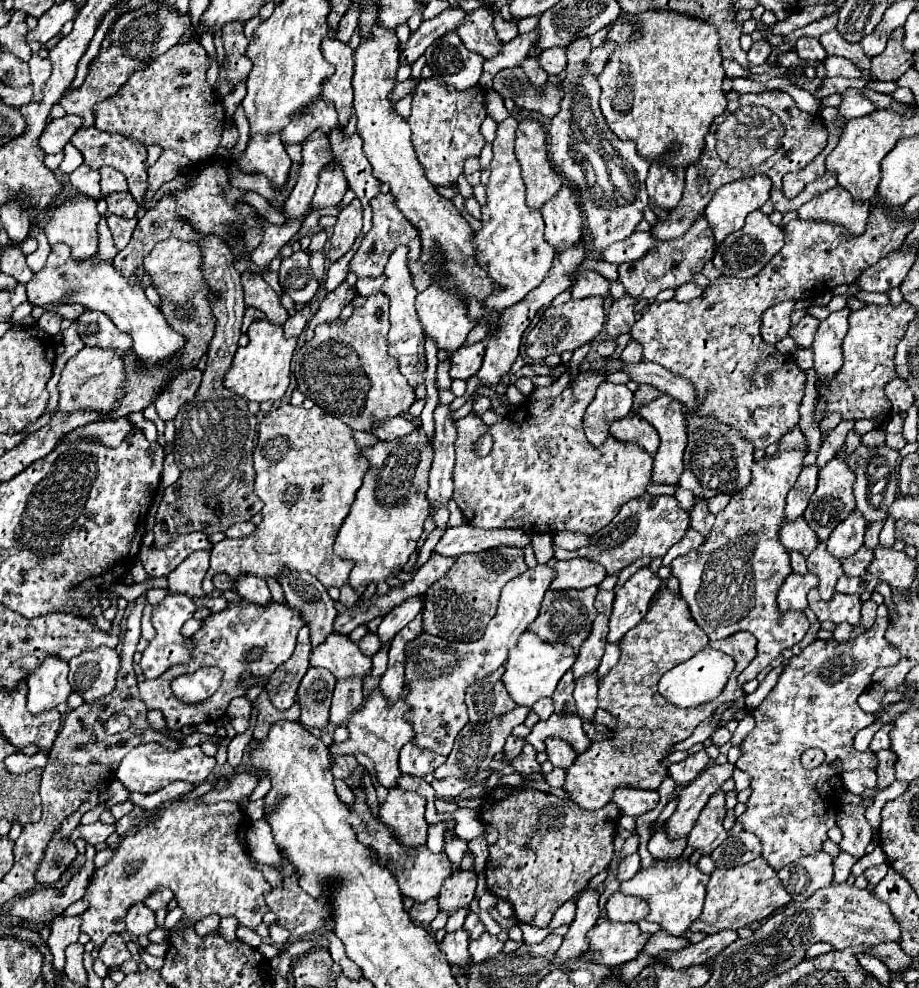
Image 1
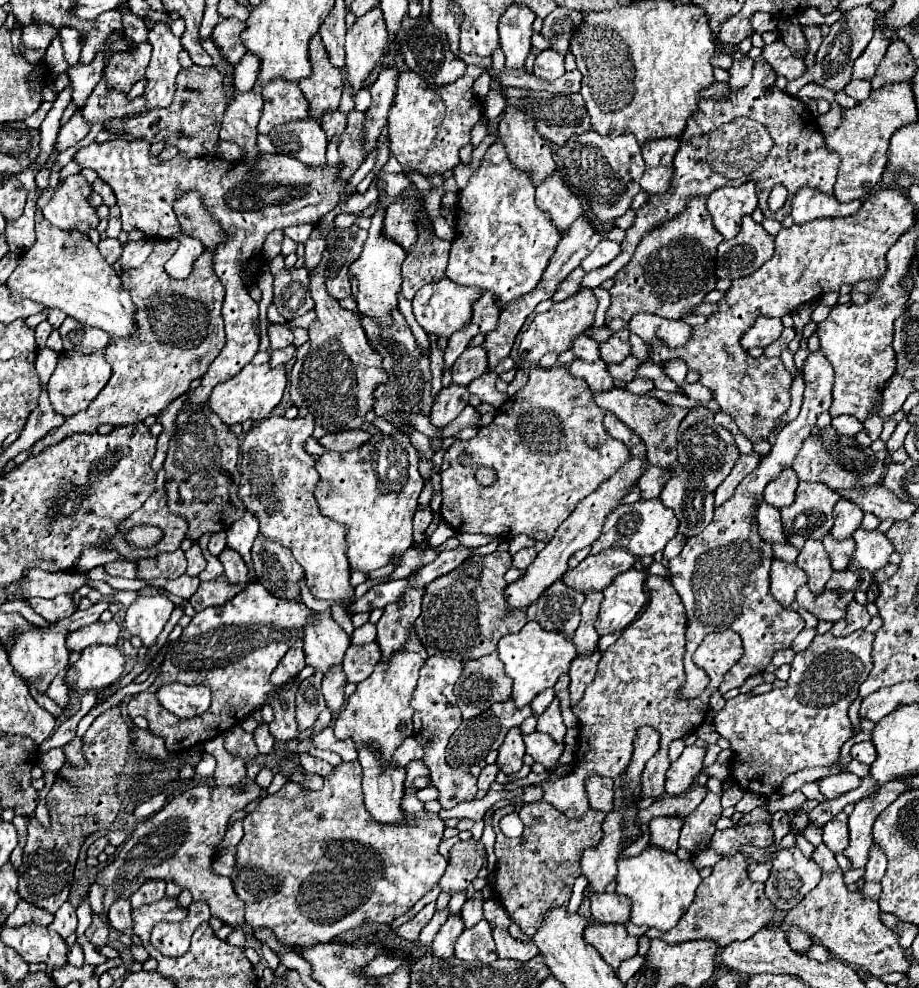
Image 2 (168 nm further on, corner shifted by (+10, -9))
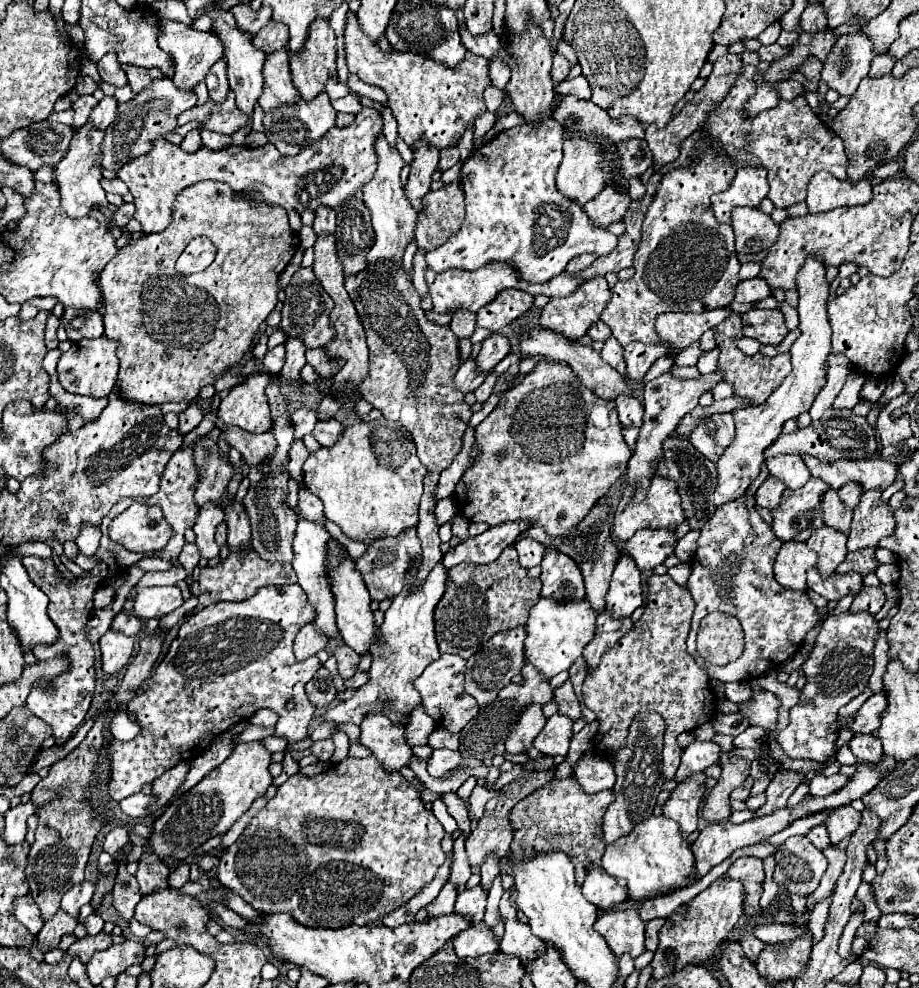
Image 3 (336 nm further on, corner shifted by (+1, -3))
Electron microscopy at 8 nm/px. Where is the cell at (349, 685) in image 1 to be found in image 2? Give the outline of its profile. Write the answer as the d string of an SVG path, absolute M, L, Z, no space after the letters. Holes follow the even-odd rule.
M341 666L329 670L323 676L323 696L325 696L327 708L331 710L333 716L337 716L345 704L345 692L343 692L345 686L347 686L347 678L345 678L345 672Z

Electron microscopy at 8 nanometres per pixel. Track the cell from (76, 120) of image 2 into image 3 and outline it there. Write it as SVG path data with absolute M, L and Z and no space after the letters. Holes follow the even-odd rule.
M104 96L98 106L94 108L94 112L90 114L90 120L94 122L96 128L106 130L112 122L114 122L114 112L118 108L118 100L114 96Z

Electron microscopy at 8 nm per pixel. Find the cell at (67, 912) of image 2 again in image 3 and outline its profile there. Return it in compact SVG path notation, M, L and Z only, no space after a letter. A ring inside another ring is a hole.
M84 880L82 884L74 884L74 888L70 888L64 896L62 896L62 908L66 912L70 912L70 916L78 916L80 906L88 904L90 898L94 894L94 884Z

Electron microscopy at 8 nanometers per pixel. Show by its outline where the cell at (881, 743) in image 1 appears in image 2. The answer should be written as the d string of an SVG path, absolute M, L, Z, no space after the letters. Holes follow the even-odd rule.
M859 742L859 744L855 744L855 746L851 748L851 756L853 756L853 760L857 760L857 762L871 764L877 754L875 754L873 742Z

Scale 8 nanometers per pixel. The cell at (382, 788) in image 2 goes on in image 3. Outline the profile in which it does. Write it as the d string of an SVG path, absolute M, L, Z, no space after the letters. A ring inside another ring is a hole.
M370 714L366 716L366 720L362 720L360 724L360 740L366 748L372 750L372 754L378 758L378 762L386 768L386 772L398 772L400 768L408 766L410 758L412 758L412 750L410 746L406 744L406 738L404 738L404 726L398 726L394 724L388 716L382 716L382 714Z

